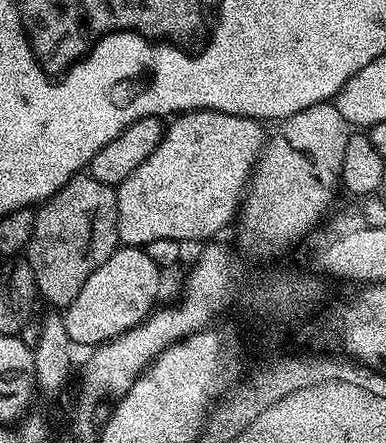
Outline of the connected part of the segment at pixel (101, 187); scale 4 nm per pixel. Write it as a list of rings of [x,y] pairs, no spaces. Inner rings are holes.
[[[77,174],[69,178],[49,200],[35,209],[34,234],[26,249],[30,270],[34,270],[39,299],[53,304],[56,310],[68,307],[78,290],[86,286],[86,278],[110,258],[120,244],[116,188],[98,182],[98,178]]]

